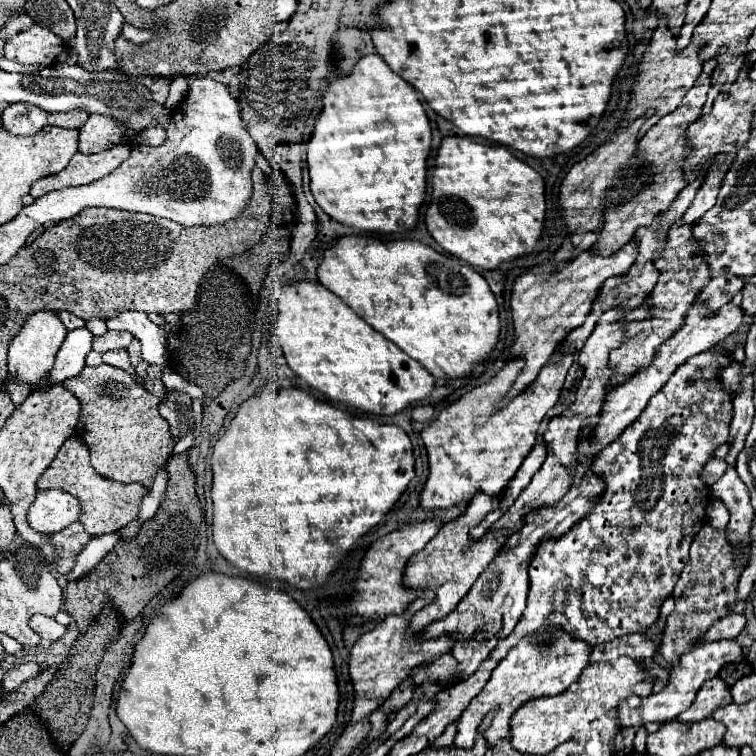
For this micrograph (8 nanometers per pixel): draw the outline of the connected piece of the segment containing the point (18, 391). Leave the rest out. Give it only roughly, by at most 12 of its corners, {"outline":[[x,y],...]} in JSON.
{"outline":[[28,317],[8,347],[6,391],[18,407],[48,385],[66,327]]}

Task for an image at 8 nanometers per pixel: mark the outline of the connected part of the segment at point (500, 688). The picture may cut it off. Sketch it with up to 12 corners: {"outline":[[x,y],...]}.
{"outline":[[566,631],[524,637],[460,715],[454,745],[490,745],[530,699],[566,691],[592,647]]}

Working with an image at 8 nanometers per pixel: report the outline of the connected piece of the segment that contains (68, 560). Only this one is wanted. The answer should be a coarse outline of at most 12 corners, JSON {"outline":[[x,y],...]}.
{"outline":[[79,522],[52,535],[56,571],[68,575],[90,533]]}

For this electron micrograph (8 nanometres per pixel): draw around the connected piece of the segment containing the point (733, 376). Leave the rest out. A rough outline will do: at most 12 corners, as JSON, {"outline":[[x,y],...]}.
{"outline":[[736,361],[724,369],[722,383],[736,393],[740,383],[740,365]]}

